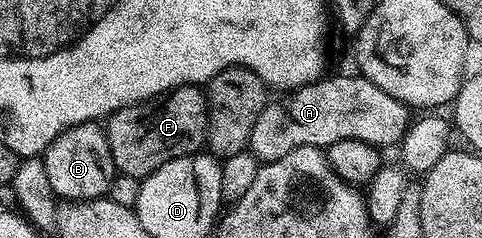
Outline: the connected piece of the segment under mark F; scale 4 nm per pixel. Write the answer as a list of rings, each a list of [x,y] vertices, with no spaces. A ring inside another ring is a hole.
[[[198,85],[175,87],[155,99],[145,99],[143,103],[120,109],[104,123],[114,170],[141,181],[168,161],[197,155],[203,150],[207,125],[206,93]]]

